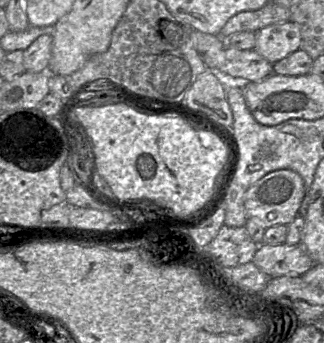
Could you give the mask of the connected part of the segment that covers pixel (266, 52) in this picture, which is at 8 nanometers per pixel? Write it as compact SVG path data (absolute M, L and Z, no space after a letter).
M295 22L272 24L255 33L254 50L272 64L300 49L300 27Z

